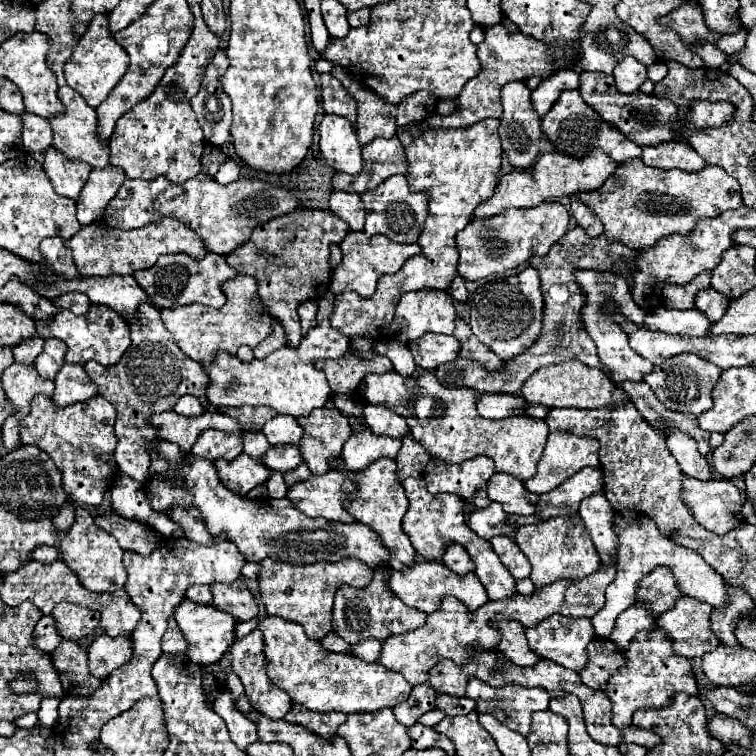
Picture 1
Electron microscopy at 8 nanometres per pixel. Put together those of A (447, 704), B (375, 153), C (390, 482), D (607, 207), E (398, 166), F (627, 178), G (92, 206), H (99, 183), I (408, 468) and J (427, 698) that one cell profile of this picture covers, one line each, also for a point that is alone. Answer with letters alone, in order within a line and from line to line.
A
B E
C
D F
G H
I
J

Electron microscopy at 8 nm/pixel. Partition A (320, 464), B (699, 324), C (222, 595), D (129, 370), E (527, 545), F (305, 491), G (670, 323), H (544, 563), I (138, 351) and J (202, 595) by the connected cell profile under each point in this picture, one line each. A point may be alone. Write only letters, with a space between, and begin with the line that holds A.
A
B G
C
D I
E H
F
J

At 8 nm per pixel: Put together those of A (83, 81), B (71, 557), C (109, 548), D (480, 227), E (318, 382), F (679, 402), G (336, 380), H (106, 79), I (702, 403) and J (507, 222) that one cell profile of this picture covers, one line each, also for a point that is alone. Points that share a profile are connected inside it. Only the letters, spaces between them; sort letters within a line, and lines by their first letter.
A H
B C
D J
E
F I
G

